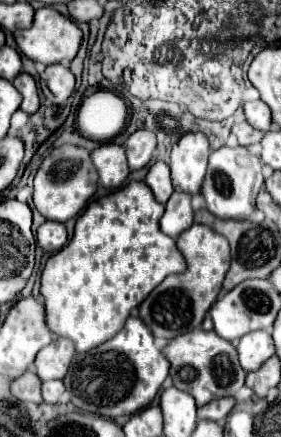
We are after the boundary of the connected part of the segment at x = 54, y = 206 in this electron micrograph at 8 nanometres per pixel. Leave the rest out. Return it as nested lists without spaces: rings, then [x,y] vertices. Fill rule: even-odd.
[[[62,145],[42,161],[34,177],[34,207],[46,219],[66,223],[86,207],[88,199],[96,193],[96,187],[98,187],[98,173],[90,163],[90,153],[76,145]]]

